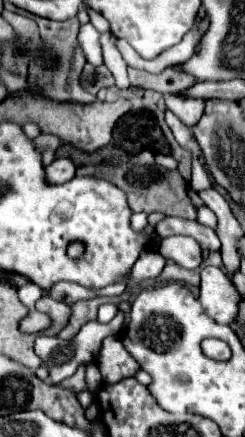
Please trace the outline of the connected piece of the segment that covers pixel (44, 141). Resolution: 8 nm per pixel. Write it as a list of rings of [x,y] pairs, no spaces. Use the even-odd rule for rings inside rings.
[[[40,134],[34,142],[36,142],[38,150],[42,152],[42,160],[44,160],[44,164],[50,164],[50,162],[54,160],[56,148],[60,146],[60,138],[56,138],[54,134]]]

